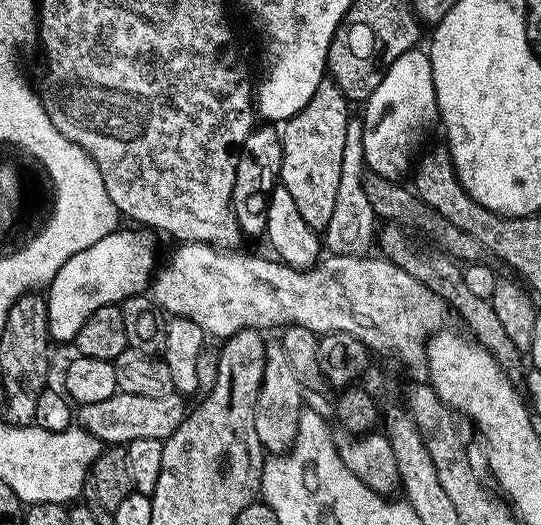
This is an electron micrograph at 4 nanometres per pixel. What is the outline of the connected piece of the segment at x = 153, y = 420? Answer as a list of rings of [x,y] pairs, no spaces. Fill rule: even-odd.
[[[116,392],[99,403],[80,405],[76,411],[79,426],[106,445],[127,445],[134,439],[164,441],[181,426],[188,414],[185,398],[172,392],[163,397],[143,397]]]

